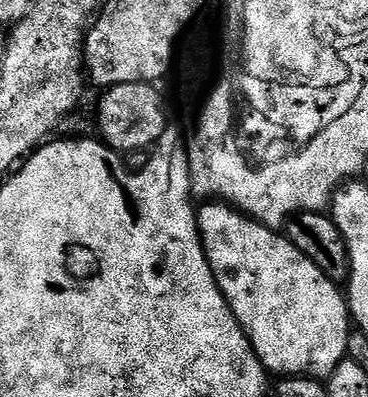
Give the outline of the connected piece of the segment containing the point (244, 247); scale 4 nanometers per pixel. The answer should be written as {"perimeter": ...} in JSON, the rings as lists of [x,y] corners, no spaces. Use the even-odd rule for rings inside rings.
{"perimeter":[[[205,203],[197,209],[197,229],[201,233],[201,246],[207,255],[207,263],[211,267],[211,271],[215,275],[215,279],[219,283],[219,287],[223,291],[223,295],[227,299],[227,303],[231,307],[231,311],[235,315],[235,319],[243,327],[243,331],[249,337],[249,342],[253,344],[253,350],[259,355],[259,359],[263,363],[263,367],[270,374],[286,377],[316,377],[318,379],[328,379],[335,371],[335,367],[339,367],[341,361],[346,360],[349,349],[349,325],[351,329],[351,314],[349,311],[349,303],[344,292],[339,290],[338,282],[332,281],[327,274],[319,271],[319,267],[315,267],[315,263],[311,263],[311,259],[307,259],[303,255],[303,251],[299,251],[299,247],[295,247],[289,242],[288,236],[284,232],[276,229],[268,229],[265,225],[260,225],[254,221],[252,217],[245,216],[239,210],[234,209],[232,205],[224,203]]]}

